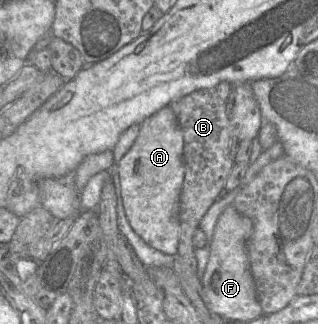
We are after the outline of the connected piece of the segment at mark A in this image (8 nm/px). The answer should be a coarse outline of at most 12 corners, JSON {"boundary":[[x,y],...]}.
{"boundary":[[177,118],[141,123],[116,164],[129,225],[178,253],[185,174]]}

